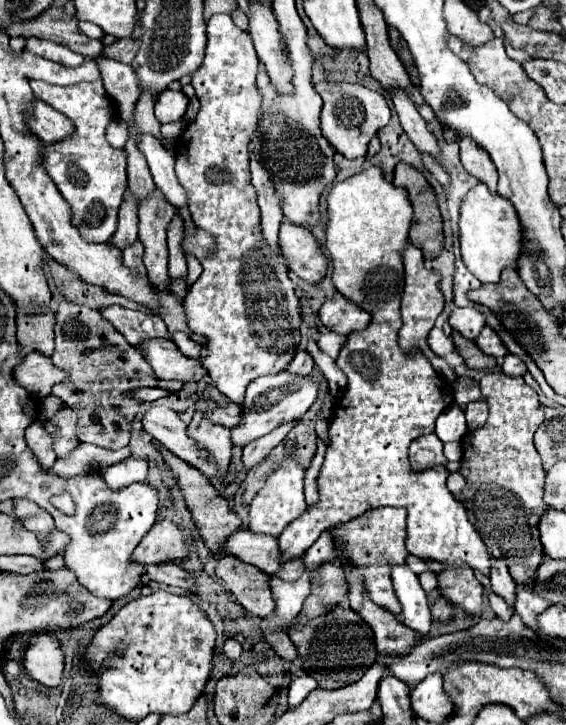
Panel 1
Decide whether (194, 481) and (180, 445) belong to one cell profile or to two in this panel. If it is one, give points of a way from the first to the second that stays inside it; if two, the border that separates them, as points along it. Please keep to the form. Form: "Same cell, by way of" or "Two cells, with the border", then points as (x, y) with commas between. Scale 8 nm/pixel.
Two cells, with the border (160, 447), (172, 452), (181, 460), (192, 464), (208, 477)

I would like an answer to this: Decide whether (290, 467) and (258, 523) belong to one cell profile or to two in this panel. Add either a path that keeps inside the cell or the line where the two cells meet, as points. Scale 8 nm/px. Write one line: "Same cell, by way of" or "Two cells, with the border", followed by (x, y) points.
Same cell, by way of (273, 494)

